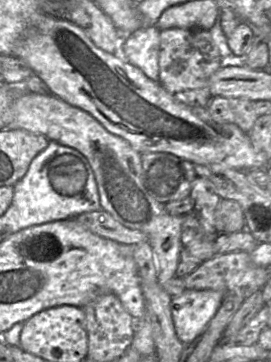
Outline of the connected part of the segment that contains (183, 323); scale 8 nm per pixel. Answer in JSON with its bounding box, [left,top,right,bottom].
[171,289,225,344]

